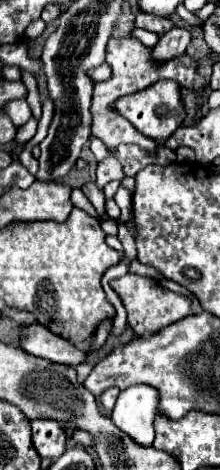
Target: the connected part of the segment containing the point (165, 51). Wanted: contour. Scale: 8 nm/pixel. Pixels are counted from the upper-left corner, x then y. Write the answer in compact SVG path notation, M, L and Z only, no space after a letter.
M172 28L170 32L166 32L160 42L154 46L152 50L152 58L156 62L164 62L164 60L172 60L178 58L180 54L186 52L186 46L190 44L190 32L186 28Z

